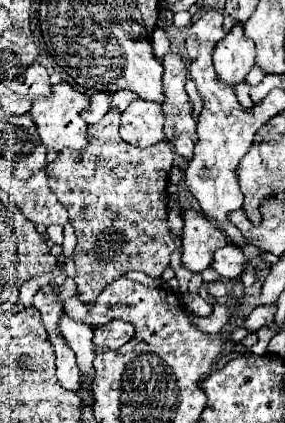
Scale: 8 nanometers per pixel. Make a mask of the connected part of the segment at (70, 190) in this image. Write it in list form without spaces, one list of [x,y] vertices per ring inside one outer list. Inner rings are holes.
[[[110,108],[104,118],[88,126],[90,144],[84,150],[62,150],[46,166],[48,186],[58,202],[66,206],[78,236],[74,264],[78,276],[78,298],[86,304],[128,270],[146,272],[158,278],[170,264],[170,254],[180,246],[180,238],[168,226],[166,184],[174,164],[174,148],[160,142],[150,148],[126,144],[120,134],[120,110]]]

